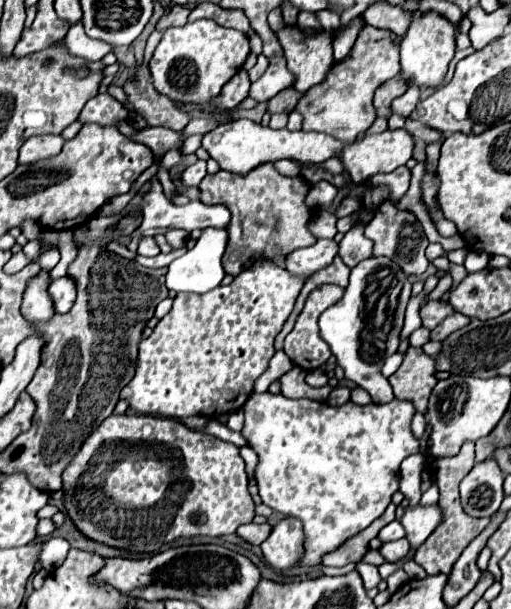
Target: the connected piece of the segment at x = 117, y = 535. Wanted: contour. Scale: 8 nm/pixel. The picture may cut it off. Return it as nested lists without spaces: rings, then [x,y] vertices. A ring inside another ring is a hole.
[[[125,413],[125,415],[111,415],[107,417],[83,443],[81,451],[73,457],[73,463],[63,473],[63,491],[65,491],[65,511],[73,519],[79,531],[83,531],[87,537],[101,541],[105,545],[121,547],[127,551],[135,553],[159,553],[167,543],[179,539],[179,537],[195,537],[195,535],[207,535],[207,537],[219,537],[219,535],[229,535],[235,533],[239,525],[251,523],[255,517],[255,503],[253,497],[247,491],[249,479],[245,473],[245,463],[239,457],[239,449],[233,443],[225,443],[221,439],[209,437],[199,431],[191,431],[185,425],[165,419],[165,417],[153,417],[153,415],[135,415],[135,413]]]

